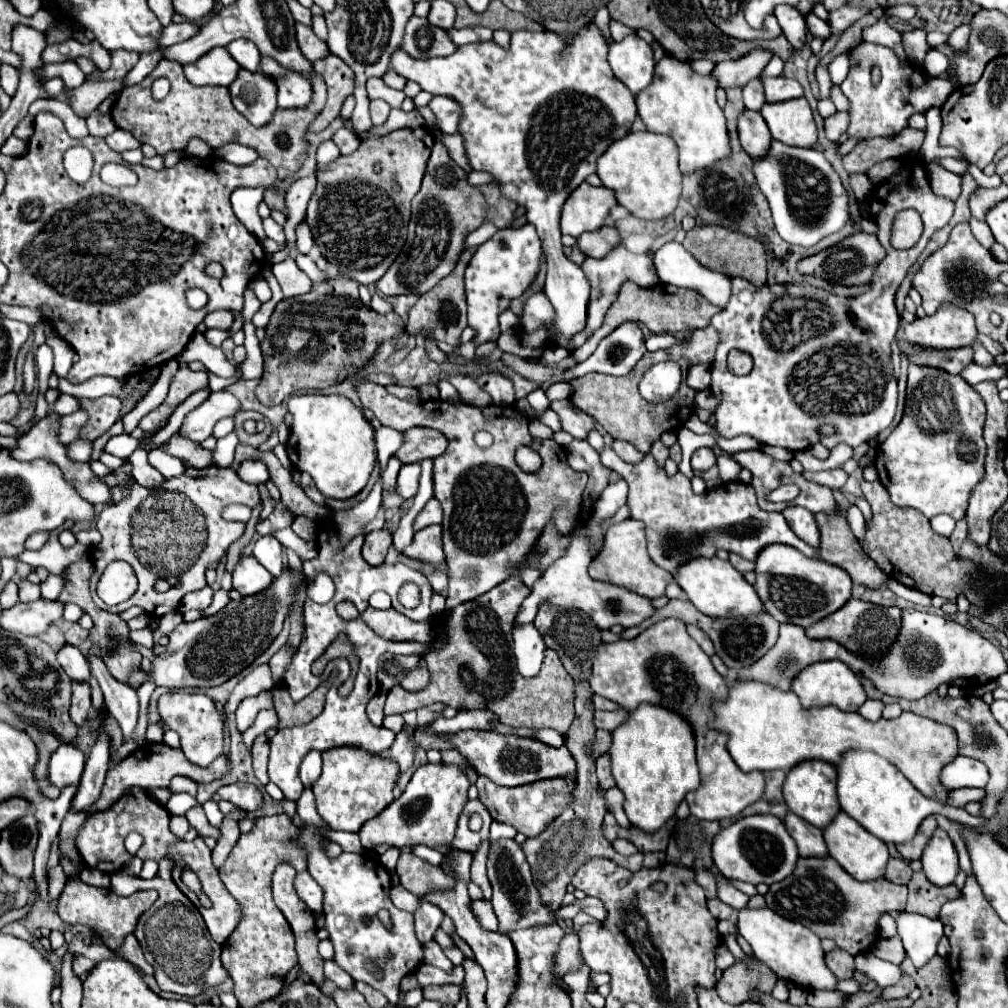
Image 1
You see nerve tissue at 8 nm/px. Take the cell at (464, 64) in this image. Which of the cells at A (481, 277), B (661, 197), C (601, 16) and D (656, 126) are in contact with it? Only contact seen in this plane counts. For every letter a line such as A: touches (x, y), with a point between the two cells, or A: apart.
A: touches (538, 236)
B: touches (606, 149)
C: touches (601, 31)
D: touches (636, 105)

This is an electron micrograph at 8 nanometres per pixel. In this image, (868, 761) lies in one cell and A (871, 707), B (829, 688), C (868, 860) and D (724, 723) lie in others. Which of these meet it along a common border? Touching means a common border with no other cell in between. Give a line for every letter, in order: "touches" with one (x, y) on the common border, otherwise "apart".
A: apart
B: apart
C: touches (863, 826)
D: touches (893, 765)

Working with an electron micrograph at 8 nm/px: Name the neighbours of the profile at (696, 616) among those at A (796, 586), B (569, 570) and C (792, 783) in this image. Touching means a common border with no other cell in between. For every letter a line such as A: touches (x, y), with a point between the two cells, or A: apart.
A: touches (772, 616)
B: touches (640, 622)
C: apart

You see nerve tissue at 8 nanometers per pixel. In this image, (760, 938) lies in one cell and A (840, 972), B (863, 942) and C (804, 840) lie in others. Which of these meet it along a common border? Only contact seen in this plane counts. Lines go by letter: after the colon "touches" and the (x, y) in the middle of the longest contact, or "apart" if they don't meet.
A: touches (828, 967)
B: touches (794, 920)
C: apart

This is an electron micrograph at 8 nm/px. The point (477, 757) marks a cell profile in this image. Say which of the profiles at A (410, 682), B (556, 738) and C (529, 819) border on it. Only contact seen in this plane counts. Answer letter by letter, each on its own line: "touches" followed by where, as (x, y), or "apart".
A: apart
B: touches (545, 744)
C: touches (522, 784)

